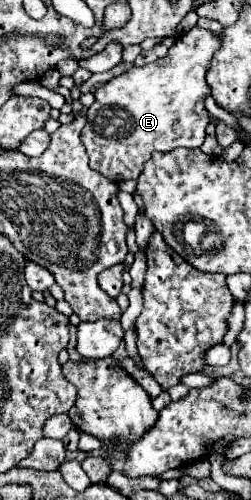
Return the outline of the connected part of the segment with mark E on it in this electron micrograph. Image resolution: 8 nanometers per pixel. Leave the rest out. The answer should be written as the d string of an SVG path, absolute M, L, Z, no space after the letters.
M192 27L188 33L176 37L174 45L168 49L168 55L158 63L150 63L144 67L132 67L122 75L116 75L104 87L96 89L94 105L88 109L86 125L82 129L82 143L86 145L90 167L110 181L124 181L124 179L138 179L146 161L154 151L172 151L178 147L200 147L206 139L206 127L212 121L210 113L204 107L206 97L210 95L210 85L206 83L204 75L210 67L212 55L220 49L222 37L208 29Z

